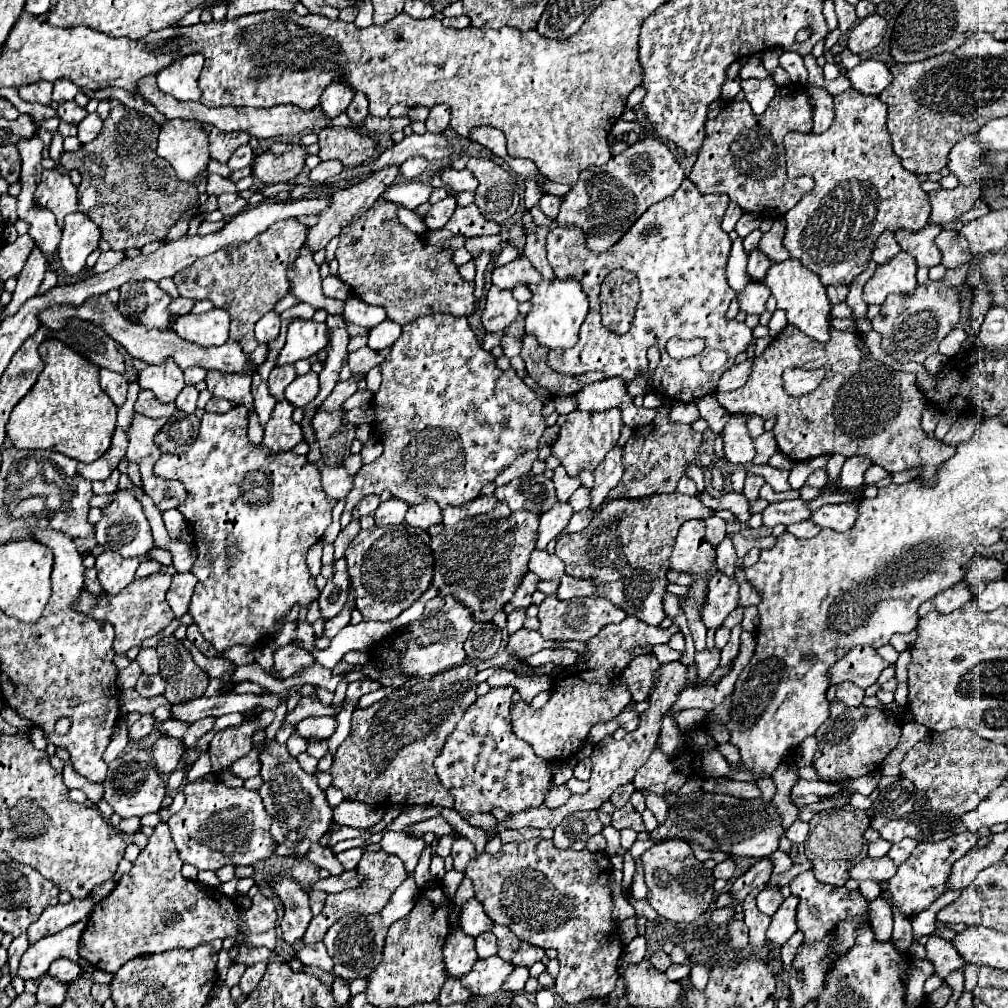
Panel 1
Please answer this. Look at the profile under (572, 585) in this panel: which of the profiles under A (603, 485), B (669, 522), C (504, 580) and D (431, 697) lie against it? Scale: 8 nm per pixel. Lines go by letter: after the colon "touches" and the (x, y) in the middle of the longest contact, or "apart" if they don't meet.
A: apart
B: touches (582, 578)
C: apart
D: apart

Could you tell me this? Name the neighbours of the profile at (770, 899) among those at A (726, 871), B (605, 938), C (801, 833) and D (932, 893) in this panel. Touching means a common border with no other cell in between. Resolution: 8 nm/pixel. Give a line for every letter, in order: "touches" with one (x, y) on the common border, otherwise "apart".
A: apart
B: apart
C: apart
D: apart

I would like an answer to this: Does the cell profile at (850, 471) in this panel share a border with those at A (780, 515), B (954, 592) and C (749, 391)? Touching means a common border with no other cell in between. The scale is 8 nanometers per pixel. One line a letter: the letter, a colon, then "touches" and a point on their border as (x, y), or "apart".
A: apart
B: apart
C: touches (861, 456)

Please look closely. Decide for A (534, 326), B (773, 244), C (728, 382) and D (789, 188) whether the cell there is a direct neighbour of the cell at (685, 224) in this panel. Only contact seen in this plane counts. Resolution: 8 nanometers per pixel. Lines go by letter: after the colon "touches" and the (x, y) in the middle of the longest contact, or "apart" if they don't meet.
A: touches (584, 316)
B: apart
C: touches (721, 375)
D: touches (707, 193)

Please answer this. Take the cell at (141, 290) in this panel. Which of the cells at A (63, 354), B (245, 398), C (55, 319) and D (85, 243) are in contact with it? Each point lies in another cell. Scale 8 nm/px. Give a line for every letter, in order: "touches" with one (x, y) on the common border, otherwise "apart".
A: apart
B: apart
C: touches (136, 322)
D: apart

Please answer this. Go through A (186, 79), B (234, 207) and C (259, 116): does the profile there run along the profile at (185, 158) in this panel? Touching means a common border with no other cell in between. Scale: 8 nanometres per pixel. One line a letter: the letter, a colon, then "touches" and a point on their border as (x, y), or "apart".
A: apart
B: apart
C: touches (187, 118)

